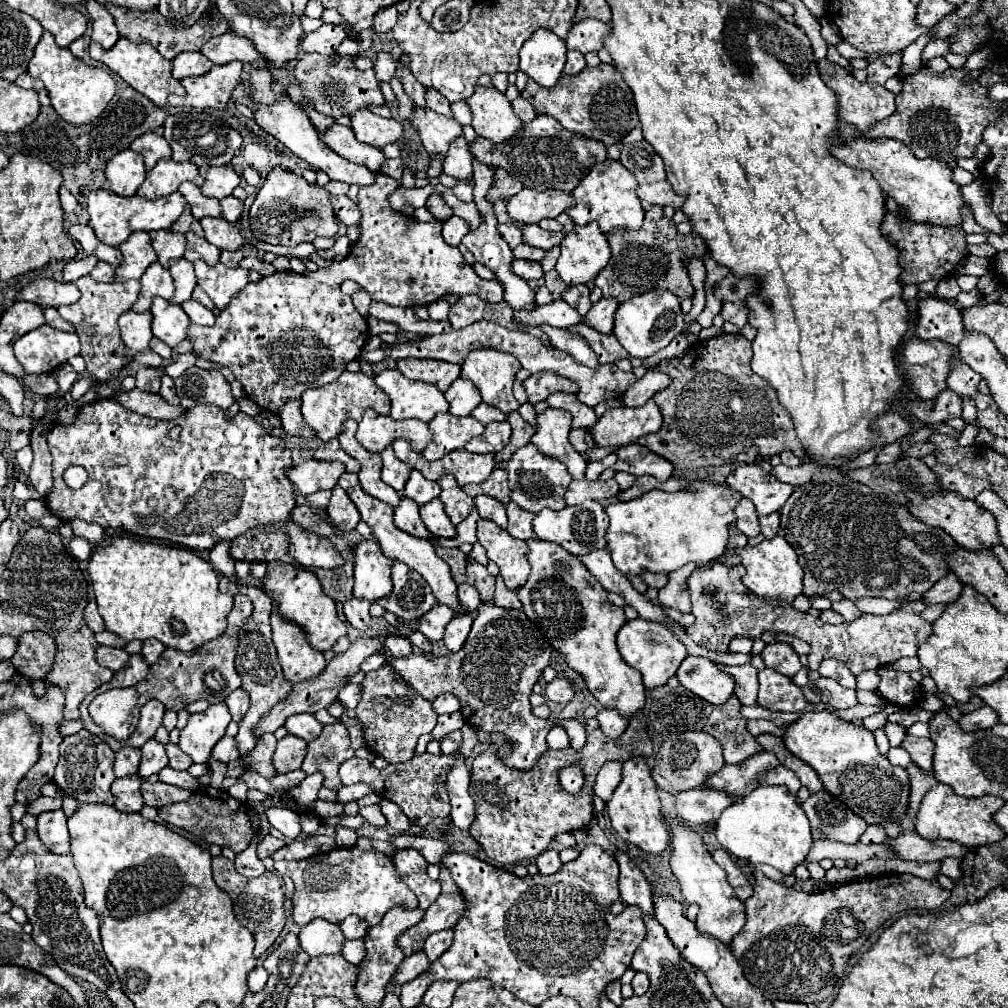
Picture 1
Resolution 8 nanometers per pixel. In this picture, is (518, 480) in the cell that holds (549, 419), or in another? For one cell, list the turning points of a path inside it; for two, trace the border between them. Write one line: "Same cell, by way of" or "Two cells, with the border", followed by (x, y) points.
Two cells, with the border (531, 442), (534, 443), (534, 446), (537, 446), (537, 449), (543, 455), (561, 461), (563, 465), (567, 466), (568, 471)

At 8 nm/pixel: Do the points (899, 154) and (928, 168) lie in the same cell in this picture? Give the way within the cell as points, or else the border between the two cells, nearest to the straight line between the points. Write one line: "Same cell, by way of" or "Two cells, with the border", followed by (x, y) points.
Same cell, by way of (910, 167)

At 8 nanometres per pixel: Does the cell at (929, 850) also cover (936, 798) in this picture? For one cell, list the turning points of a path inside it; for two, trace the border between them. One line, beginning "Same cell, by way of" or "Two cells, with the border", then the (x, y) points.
Two cells, with the border (916, 831), (919, 835), (921, 835), (922, 838), (928, 840), (950, 839), (954, 842), (962, 843), (962, 846), (972, 848)

